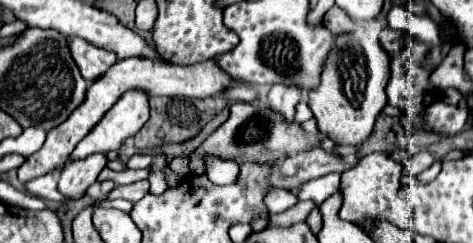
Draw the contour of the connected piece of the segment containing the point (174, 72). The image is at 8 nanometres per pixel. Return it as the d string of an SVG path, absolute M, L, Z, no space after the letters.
M127 58L127 60L119 60L117 64L113 64L113 68L109 68L109 72L105 72L105 76L101 76L101 80L95 80L85 94L83 104L77 106L77 112L71 112L69 118L59 124L57 128L47 132L47 140L45 144L33 154L29 156L17 170L17 176L21 182L27 182L31 178L43 176L55 168L59 168L67 156L71 154L71 150L77 146L77 142L97 124L97 120L103 118L103 114L127 92L133 88L141 88L145 94L149 96L189 96L189 98L207 98L207 96L217 96L221 94L229 84L231 84L231 76L225 74L215 62L207 60L201 64L193 64L193 66L177 66L171 62L155 62L155 60L147 60L147 58Z

